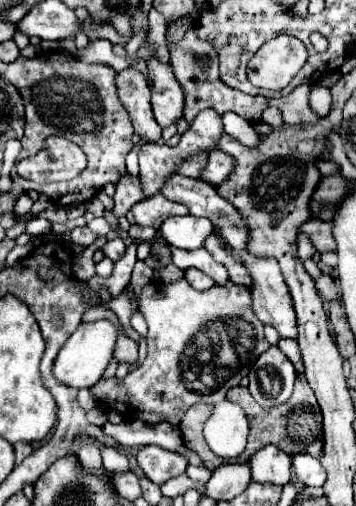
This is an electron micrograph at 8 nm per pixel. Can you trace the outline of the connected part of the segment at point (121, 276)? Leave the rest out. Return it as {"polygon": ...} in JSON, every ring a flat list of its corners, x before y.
{"polygon":[[135,243,127,247,125,255,115,263,115,269,113,269,113,273,111,273,109,279,89,279,89,281,85,281,85,285,95,295,99,295,101,289,107,289,111,297,121,295,125,291,125,287,129,285,129,281,131,281,131,271,133,271,133,265,137,261,135,251,137,251,137,245]]}

